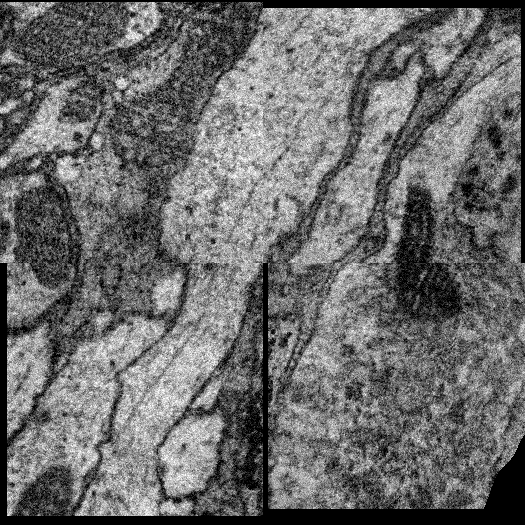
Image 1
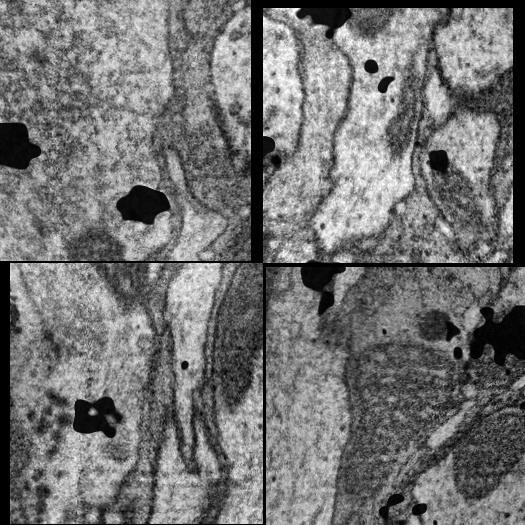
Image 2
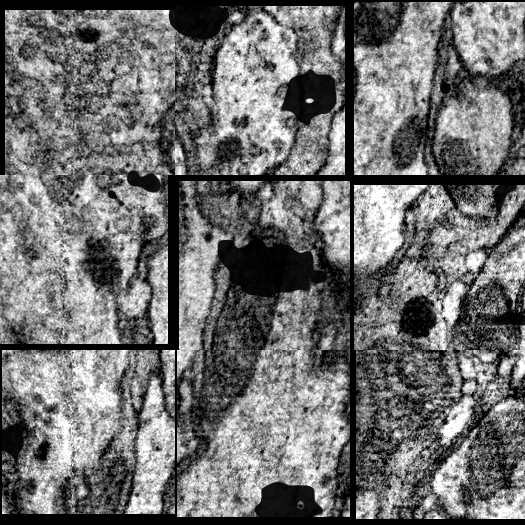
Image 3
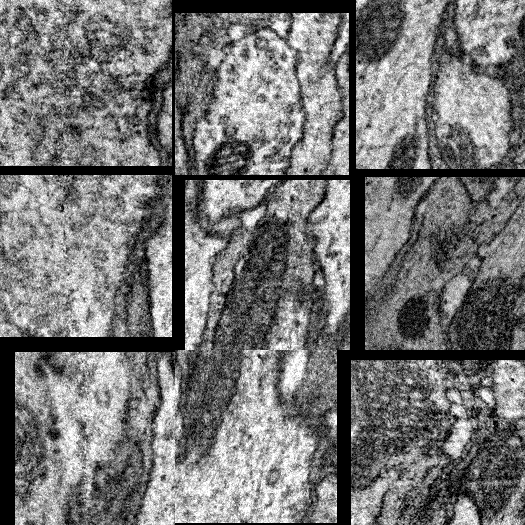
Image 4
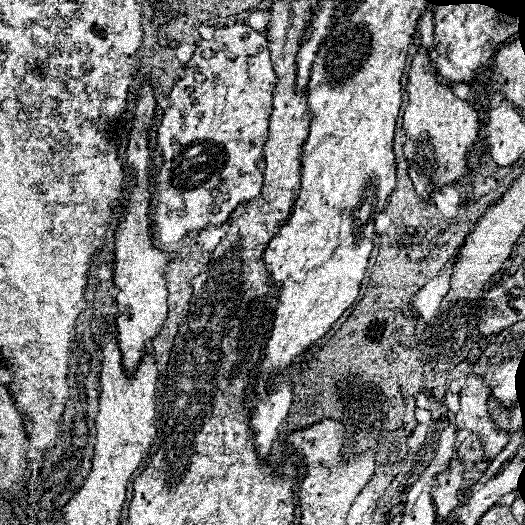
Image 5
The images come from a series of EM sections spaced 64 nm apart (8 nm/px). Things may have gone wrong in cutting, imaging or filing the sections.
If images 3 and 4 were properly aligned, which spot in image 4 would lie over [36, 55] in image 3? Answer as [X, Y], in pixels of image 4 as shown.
[25, 30]

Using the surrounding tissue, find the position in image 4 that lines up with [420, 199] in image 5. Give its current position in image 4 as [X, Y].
[462, 182]

